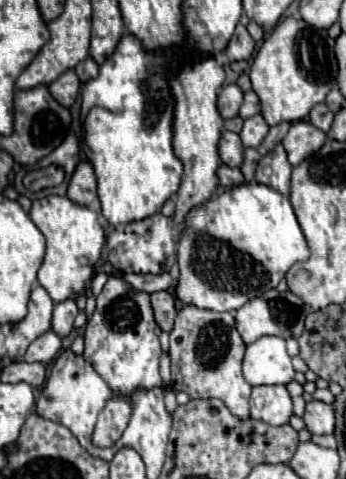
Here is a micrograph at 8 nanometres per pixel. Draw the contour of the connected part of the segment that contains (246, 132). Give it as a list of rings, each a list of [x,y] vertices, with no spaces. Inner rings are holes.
[[[255,115],[255,117],[245,119],[243,131],[239,135],[241,135],[241,141],[245,147],[259,147],[261,141],[265,139],[267,131],[269,131],[269,125],[265,123],[265,119],[261,115]]]

